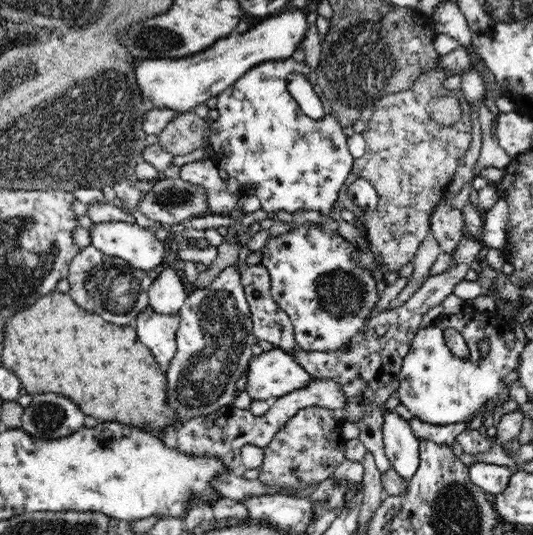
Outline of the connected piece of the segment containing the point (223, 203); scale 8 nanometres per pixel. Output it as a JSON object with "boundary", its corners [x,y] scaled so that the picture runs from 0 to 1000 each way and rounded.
{"boundary":[[[394,295],[345,307],[336,333],[383,353],[386,378],[400,400],[432,402],[448,396],[456,361],[443,364],[428,357],[426,340],[413,333],[411,314]]]}

